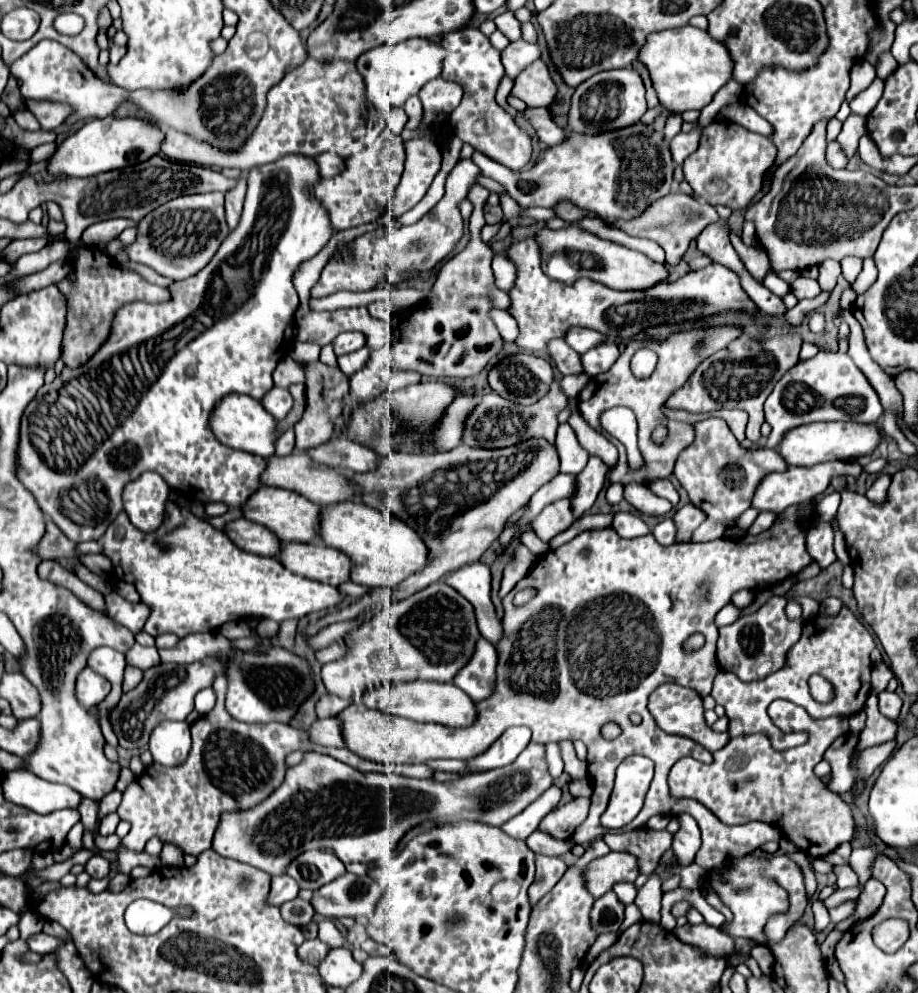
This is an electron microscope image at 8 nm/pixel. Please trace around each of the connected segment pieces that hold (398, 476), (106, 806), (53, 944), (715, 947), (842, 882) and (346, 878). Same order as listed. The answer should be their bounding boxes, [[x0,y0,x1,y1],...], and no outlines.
[[307,437,557,635],[95,789,122,834],[29,933,65,955],[673,923,735,955],[833,865,857,889],[311,873,383,919]]

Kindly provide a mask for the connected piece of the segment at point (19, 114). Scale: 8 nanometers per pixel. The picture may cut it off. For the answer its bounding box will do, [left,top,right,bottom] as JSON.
[13,109,39,131]

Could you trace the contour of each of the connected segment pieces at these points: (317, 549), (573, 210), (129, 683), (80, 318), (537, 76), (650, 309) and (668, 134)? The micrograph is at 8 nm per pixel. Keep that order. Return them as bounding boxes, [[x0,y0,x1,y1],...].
[[279,543,353,587],[555,203,595,223],[123,667,143,691],[55,247,171,369],[511,59,557,107],[505,239,755,353],[665,113,683,139]]

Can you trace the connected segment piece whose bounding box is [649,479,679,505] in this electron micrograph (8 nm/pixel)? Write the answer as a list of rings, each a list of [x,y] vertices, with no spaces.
[[[663,479],[663,481],[657,481],[657,483],[651,483],[649,489],[651,489],[655,495],[661,495],[661,497],[669,499],[673,505],[679,501],[679,495],[677,495],[677,491],[675,491],[675,487],[671,485],[669,479]]]

